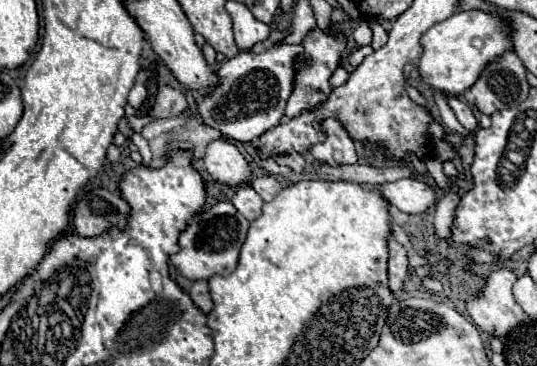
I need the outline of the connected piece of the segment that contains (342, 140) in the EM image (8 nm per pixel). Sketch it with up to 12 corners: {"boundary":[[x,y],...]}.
{"boundary":[[336,117],[320,123],[326,139],[310,147],[318,161],[356,163],[356,147]]}

